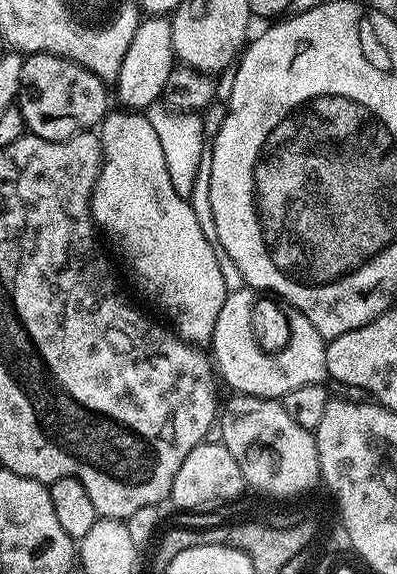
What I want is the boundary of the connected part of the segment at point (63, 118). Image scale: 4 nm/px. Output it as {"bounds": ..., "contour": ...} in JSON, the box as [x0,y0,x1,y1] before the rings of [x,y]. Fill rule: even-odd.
{"bounds":[16,52,112,140],"contour":[[[32,52],[23,62],[16,107],[22,111],[27,129],[33,135],[45,140],[67,140],[77,132],[88,132],[101,125],[112,104],[106,88],[107,81],[77,60],[52,52]]]}

